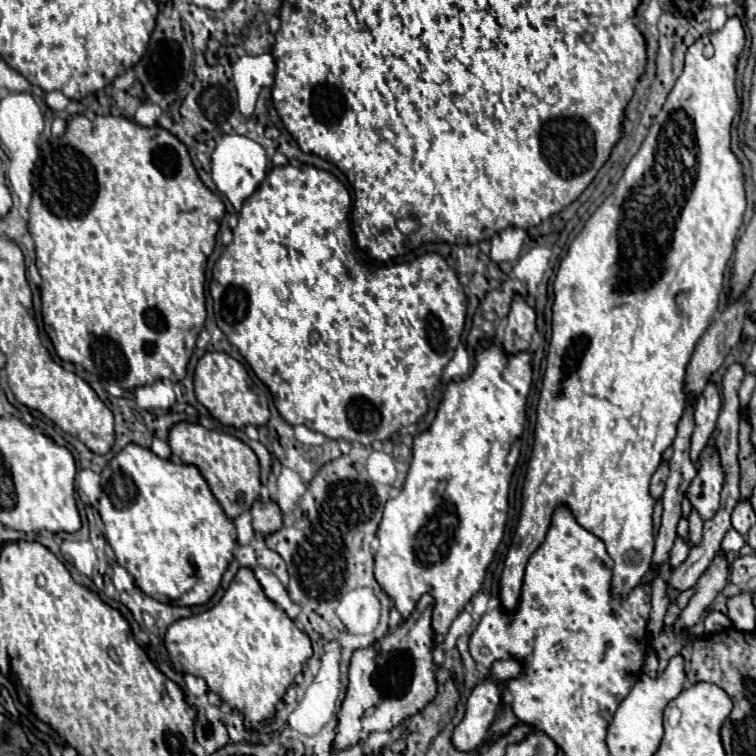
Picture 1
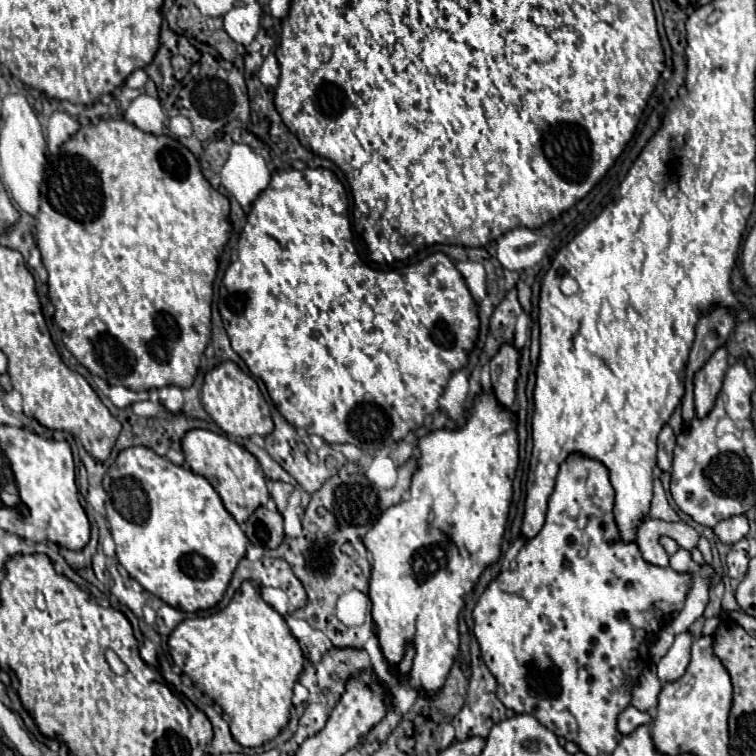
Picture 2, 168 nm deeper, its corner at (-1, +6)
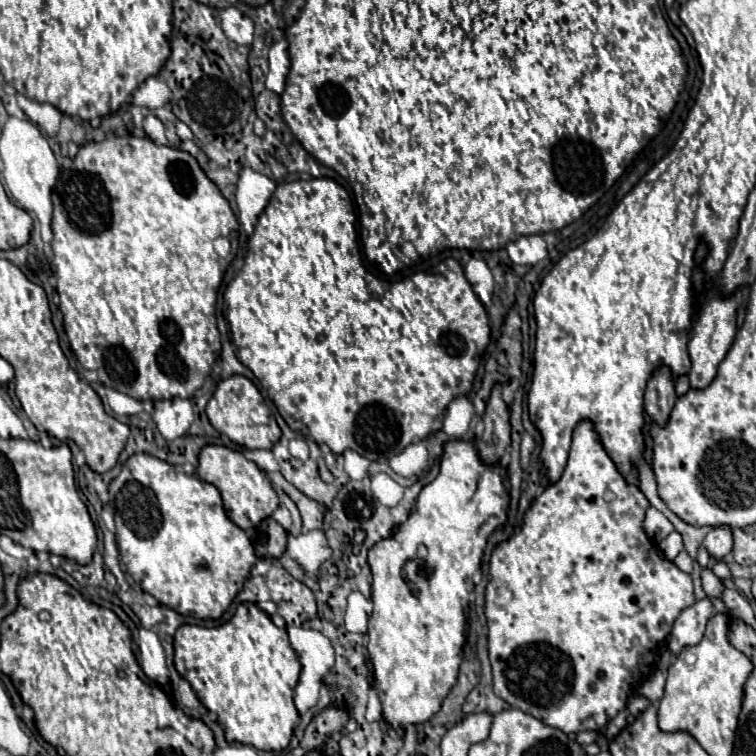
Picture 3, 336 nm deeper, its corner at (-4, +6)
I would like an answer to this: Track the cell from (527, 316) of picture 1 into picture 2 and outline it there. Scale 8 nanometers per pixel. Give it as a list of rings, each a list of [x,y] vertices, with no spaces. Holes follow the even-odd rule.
[[[509,343],[491,359],[491,387],[497,401],[509,409],[515,401],[515,383],[519,377],[519,351]]]

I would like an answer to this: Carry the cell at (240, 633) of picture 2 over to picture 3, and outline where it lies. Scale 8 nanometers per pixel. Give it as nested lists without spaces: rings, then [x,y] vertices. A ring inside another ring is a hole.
[[[240,603],[230,621],[218,627],[182,625],[174,635],[174,665],[178,673],[192,685],[206,709],[218,715],[226,731],[226,741],[238,741],[262,751],[282,751],[288,747],[294,725],[300,715],[294,705],[294,685],[300,677],[300,661],[288,641],[284,627],[276,627],[268,613],[254,603]]]

